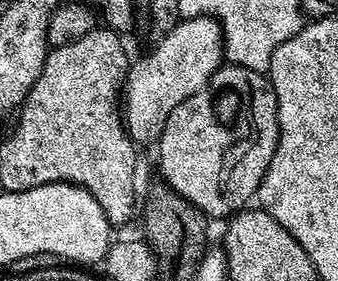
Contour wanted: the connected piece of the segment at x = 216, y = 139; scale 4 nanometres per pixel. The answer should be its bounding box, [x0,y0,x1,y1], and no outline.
[156,65,278,220]

